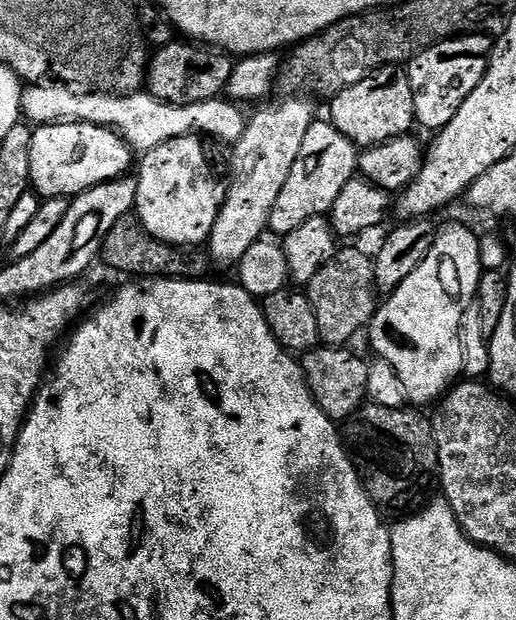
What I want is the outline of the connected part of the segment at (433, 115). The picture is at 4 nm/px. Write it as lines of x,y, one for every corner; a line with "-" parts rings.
485,33
458,35
436,43
431,49
419,53
407,65
411,97
413,98
413,118
418,124
430,127
436,133
455,117
459,105
479,85
489,67
489,57
493,50
494,40
488,39

